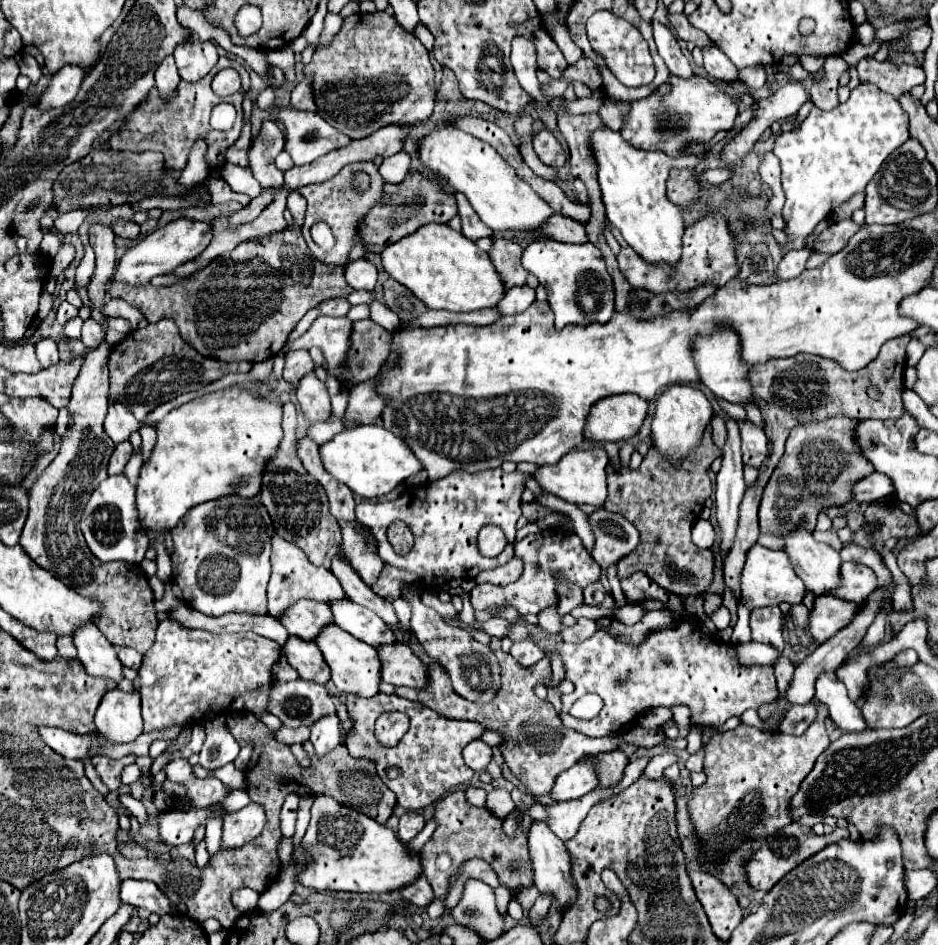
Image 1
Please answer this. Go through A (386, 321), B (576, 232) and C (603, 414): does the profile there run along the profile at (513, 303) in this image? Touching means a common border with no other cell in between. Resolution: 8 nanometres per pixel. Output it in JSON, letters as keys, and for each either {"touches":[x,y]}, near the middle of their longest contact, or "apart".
{"A":"apart","B":"apart","C":"apart"}

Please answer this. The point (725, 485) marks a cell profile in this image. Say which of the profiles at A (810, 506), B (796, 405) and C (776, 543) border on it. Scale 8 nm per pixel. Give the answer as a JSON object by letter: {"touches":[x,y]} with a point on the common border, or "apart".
{"A":"apart","B":{"touches":[737,525]},"C":"apart"}

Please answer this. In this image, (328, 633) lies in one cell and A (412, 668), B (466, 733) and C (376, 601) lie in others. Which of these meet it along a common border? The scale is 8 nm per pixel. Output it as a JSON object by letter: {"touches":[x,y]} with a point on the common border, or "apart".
{"A":{"touches":[379,662]},"B":{"touches":[361,696]},"C":"apart"}

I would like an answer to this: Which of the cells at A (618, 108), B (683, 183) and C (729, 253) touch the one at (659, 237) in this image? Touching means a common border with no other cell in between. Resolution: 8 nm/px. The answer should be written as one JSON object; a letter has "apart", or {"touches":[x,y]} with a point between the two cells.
{"A":{"touches":[611,128]},"B":{"touches":[666,182]},"C":{"touches":[660,261]}}

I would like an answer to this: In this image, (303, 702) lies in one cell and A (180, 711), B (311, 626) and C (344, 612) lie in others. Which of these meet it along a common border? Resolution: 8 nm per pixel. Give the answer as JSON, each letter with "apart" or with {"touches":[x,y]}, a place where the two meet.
{"A":{"touches":[269,696]},"B":"apart","C":"apart"}

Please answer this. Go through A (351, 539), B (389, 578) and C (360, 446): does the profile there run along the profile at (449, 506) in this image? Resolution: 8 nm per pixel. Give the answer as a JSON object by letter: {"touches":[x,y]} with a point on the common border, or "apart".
{"A":{"touches":[381,558]},"B":{"touches":[403,571]},"C":{"touches":[367,499]}}

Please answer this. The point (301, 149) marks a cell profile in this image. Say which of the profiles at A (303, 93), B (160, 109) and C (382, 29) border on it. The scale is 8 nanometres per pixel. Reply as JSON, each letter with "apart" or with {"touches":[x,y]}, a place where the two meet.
{"A":{"touches":[301,110]},"B":"apart","C":{"touches":[333,126]}}

